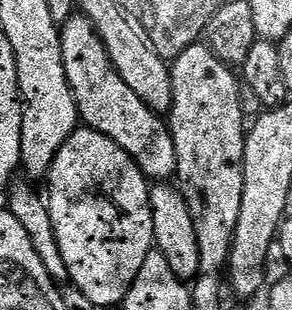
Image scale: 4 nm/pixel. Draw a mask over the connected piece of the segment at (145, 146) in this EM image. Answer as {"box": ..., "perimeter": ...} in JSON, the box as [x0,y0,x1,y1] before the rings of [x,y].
{"box":[61,16,178,180],"perimeter":[[[72,16],[61,23],[64,72],[78,102],[79,119],[89,129],[108,136],[132,160],[150,180],[170,180],[178,169],[174,137],[170,135],[167,119],[158,114],[116,72],[96,28],[84,16]]]}

